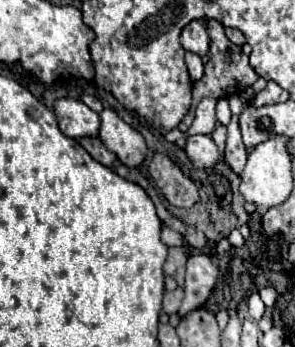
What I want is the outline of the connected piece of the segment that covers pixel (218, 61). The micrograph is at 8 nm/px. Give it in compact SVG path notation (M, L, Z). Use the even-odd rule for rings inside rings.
M207 21L207 33L209 33L209 39L211 39L211 47L209 47L209 59L205 63L205 75L193 83L193 103L191 103L191 109L187 111L187 115L183 117L183 121L179 123L179 129L181 131L187 131L195 119L195 109L197 109L197 103L203 99L203 97L219 97L219 99L227 99L229 95L235 95L241 87L251 87L259 75L255 73L255 69L249 65L249 57L237 47L233 45L227 35L225 35L225 29L221 23L217 21Z

